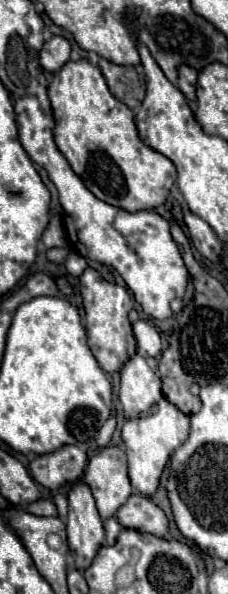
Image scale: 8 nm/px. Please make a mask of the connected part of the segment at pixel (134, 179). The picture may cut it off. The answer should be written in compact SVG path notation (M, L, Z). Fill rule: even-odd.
M87 59L67 61L53 75L47 93L55 115L55 143L95 197L131 213L155 209L167 199L177 179L175 165L141 143L133 111L109 93L99 67Z

